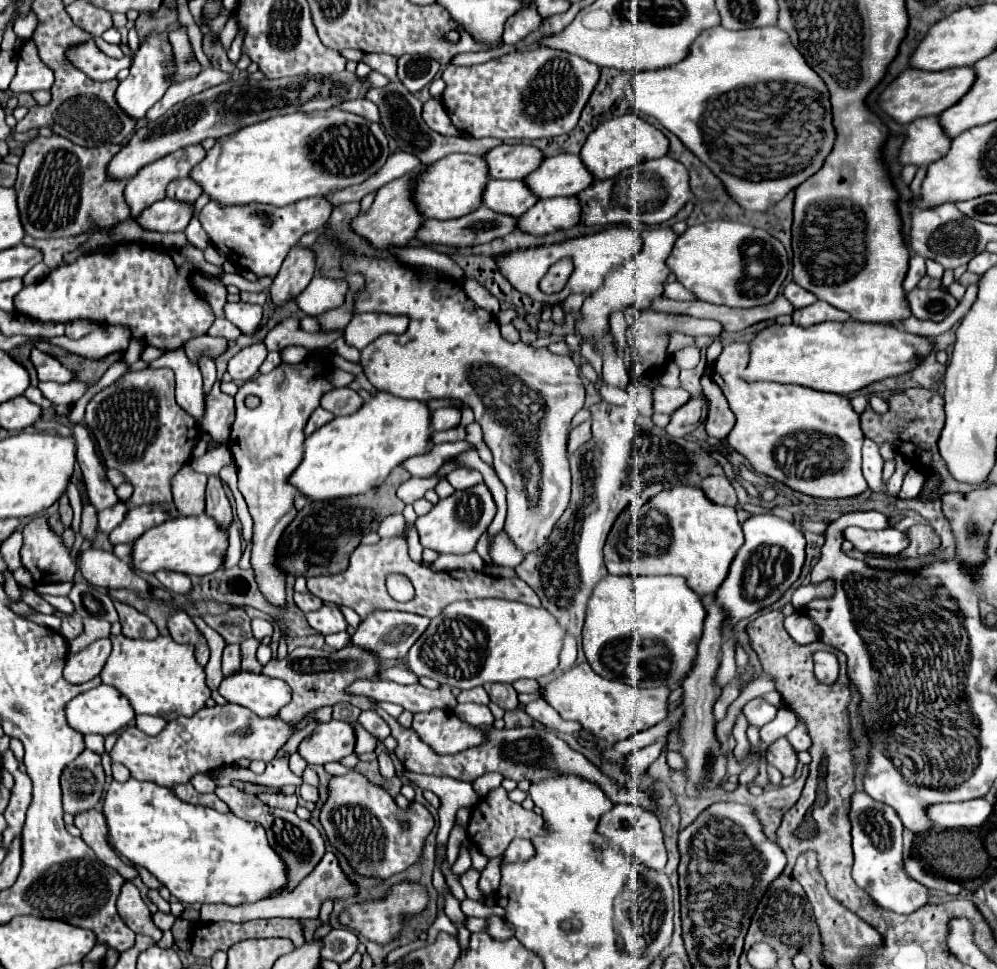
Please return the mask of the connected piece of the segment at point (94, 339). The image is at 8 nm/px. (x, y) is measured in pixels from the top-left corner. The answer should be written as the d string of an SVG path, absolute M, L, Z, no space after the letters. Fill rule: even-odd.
M102 324L88 336L80 340L71 340L67 336L58 336L48 340L50 344L56 344L68 352L80 354L84 358L98 358L108 352L118 352L126 350L130 342L130 330L126 326L112 326L112 324Z

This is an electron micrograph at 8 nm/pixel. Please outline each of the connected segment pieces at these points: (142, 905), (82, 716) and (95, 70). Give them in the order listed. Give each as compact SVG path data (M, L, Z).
M126 882L124 890L120 894L122 896L118 898L116 906L118 906L122 920L128 924L128 928L132 928L136 934L146 934L146 936L154 938L156 942L160 942L162 930L152 922L152 914L148 910L146 902L140 898L138 888L132 882Z
M106 684L72 698L64 712L70 728L76 728L82 734L100 736L108 736L124 728L134 718L134 712L128 708L128 700Z
M86 40L86 42L78 42L78 44L72 44L68 50L66 50L66 60L82 70L88 78L96 80L96 82L106 82L106 80L114 80L116 74L122 70L122 68L128 68L130 66L130 58L124 56L120 60L116 58L110 58L106 56L94 40Z

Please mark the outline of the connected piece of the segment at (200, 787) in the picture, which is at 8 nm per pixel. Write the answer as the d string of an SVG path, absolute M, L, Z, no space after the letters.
M196 774L190 784L198 790L198 792L212 792L212 788L216 788L216 784L212 782L212 778L208 774Z

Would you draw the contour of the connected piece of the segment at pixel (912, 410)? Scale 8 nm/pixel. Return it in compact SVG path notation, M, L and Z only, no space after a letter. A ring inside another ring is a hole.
M912 388L912 390L906 390L902 394L894 394L890 398L890 410L886 414L876 414L872 410L866 410L860 418L862 418L862 430L864 430L864 436L868 436L870 440L874 442L890 442L894 444L898 450L902 448L904 442L910 442L914 444L918 450L930 450L930 468L934 472L938 472L942 476L942 486L940 486L940 492L934 494L934 496L928 496L928 498L938 498L942 496L944 492L968 492L972 488L978 488L978 486L970 486L970 484L960 484L956 482L946 466L944 466L944 460L940 460L940 454L938 454L938 448L936 448L936 440L940 436L940 430L944 426L944 398L934 392L934 390L924 390L924 388Z

